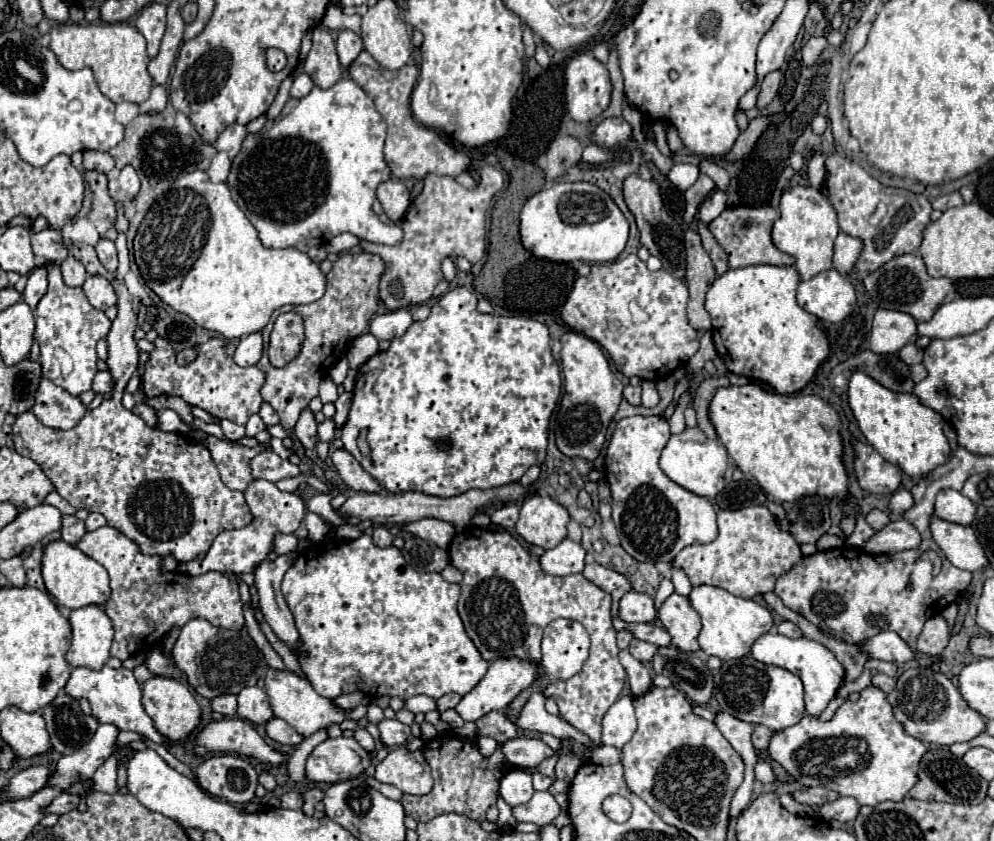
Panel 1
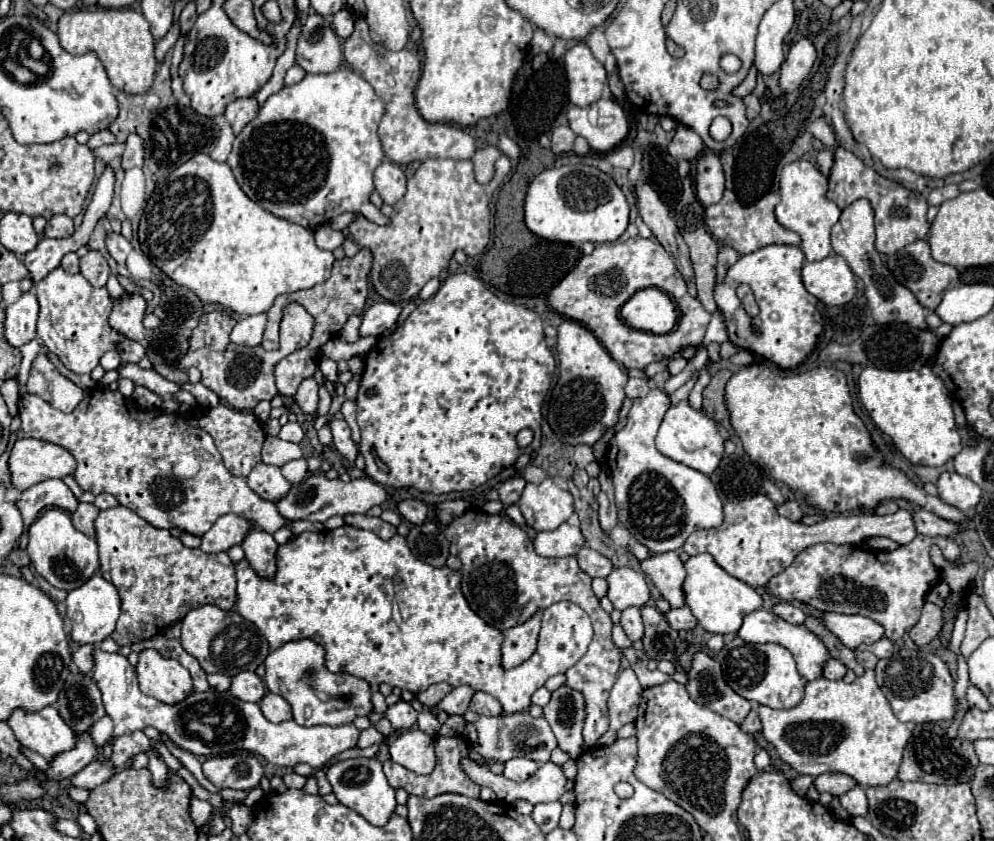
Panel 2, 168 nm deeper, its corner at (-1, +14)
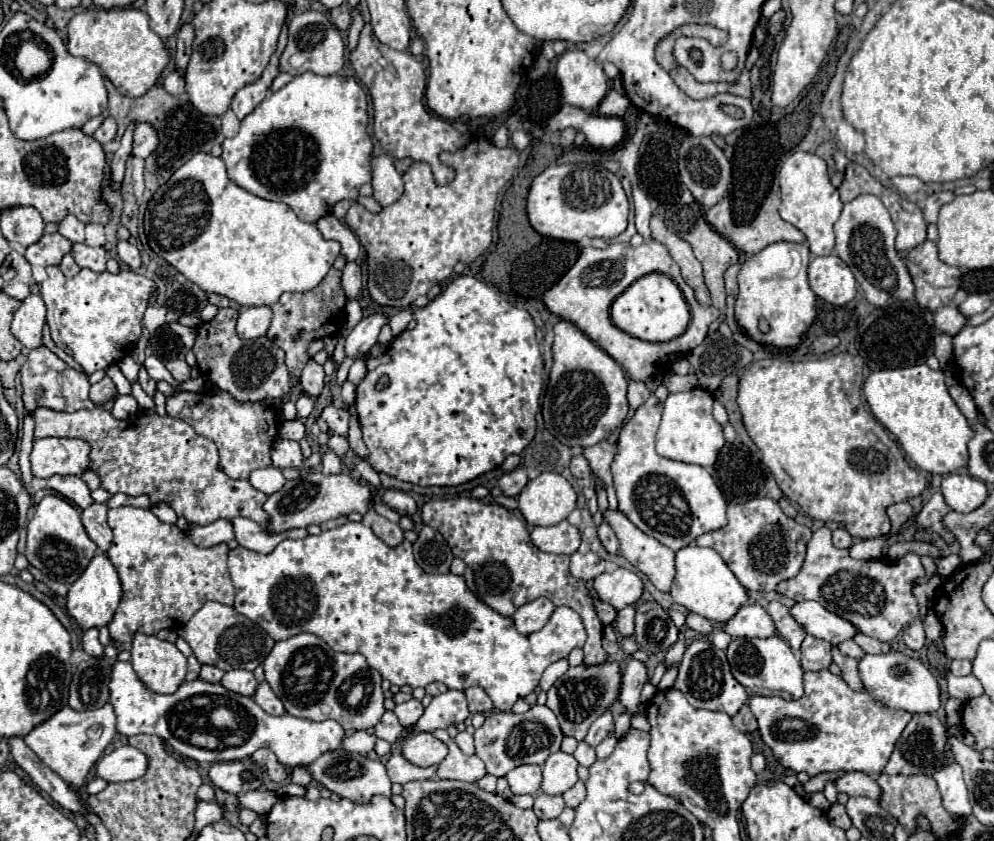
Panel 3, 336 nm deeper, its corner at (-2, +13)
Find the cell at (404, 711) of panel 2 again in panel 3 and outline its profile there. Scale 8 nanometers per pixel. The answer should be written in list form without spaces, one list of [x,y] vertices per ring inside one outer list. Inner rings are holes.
[[[410,699],[410,701],[406,701],[406,703],[396,705],[394,713],[398,715],[400,725],[406,727],[406,729],[410,729],[410,727],[420,719],[420,715],[424,713],[424,707],[422,707],[422,703],[420,703],[418,699]]]

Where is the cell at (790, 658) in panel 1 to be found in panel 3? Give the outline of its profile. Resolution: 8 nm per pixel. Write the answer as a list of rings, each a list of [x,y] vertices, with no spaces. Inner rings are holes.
[[[742,605],[738,613],[726,621],[724,631],[732,637],[772,637],[776,635],[776,627],[772,627],[772,619],[760,605]]]

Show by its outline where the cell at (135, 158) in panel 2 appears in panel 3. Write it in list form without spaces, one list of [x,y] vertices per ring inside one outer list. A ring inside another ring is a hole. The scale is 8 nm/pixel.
[[[138,123],[134,131],[134,151],[136,157],[148,157],[158,147],[158,133],[150,123]]]

